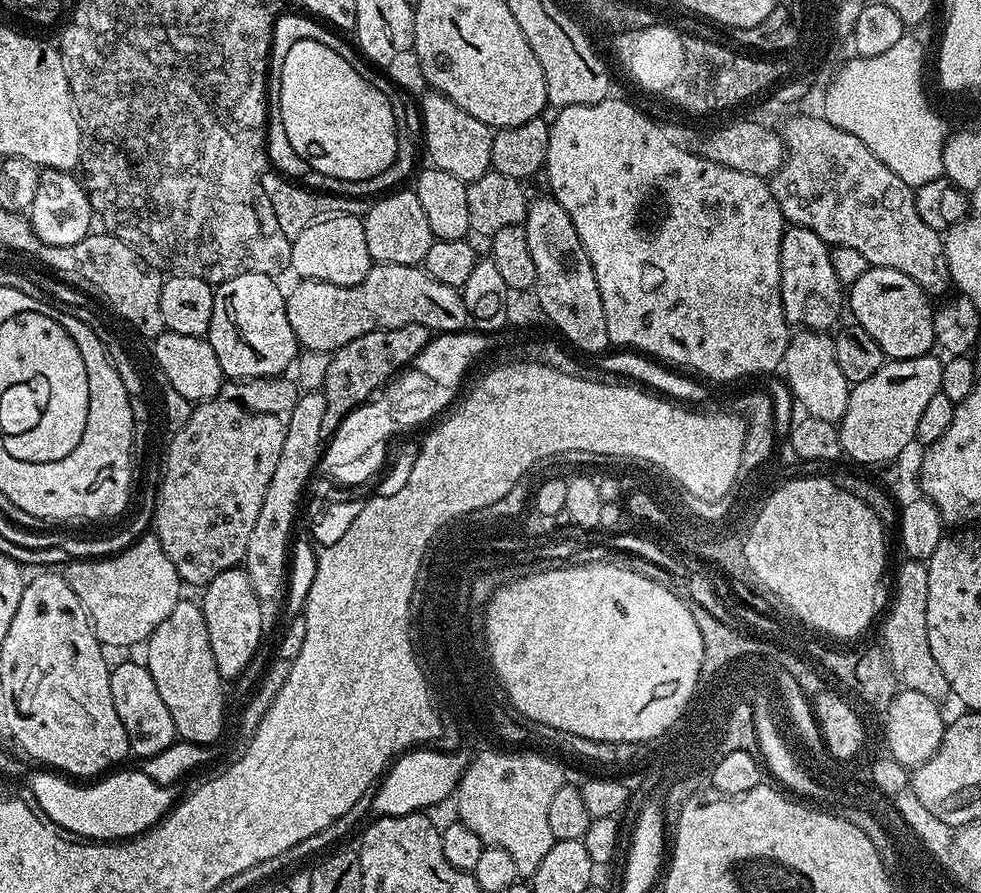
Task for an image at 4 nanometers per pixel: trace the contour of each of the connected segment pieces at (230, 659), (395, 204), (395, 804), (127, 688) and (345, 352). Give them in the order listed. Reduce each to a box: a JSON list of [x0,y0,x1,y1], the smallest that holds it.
[[199,567,265,681],[364,190,433,265],[372,748,469,816],[108,660,178,758],[320,324,429,438]]

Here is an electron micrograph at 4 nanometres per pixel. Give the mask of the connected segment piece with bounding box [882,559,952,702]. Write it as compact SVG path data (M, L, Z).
M905 559L903 563L895 569L900 575L900 595L892 596L888 617L882 620L886 628L882 641L891 651L891 665L898 679L912 685L912 690L918 694L944 702L952 696L950 682L946 682L946 674L942 674L938 662L934 662L934 654L930 654L930 638L926 634L926 594L930 594L928 566L923 560Z

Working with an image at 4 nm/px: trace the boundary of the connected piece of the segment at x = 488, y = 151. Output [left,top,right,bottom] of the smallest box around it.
[418,90,493,182]

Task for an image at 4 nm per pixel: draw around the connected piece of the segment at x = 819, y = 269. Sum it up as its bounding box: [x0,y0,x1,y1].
[780,227,846,333]

